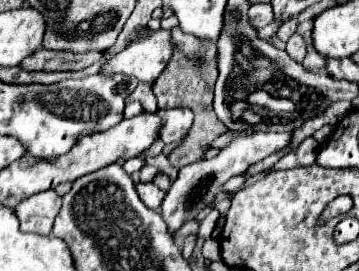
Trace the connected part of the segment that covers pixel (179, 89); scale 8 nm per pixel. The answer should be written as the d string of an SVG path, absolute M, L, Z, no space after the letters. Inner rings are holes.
M181 28L171 30L171 40L173 40L173 56L161 76L153 84L153 94L157 100L157 106L161 110L172 108L191 108L195 114L195 126L191 126L187 140L183 140L171 154L169 162L181 170L183 166L197 162L205 156L205 152L211 148L211 142L227 132L227 126L215 116L213 112L213 86L217 80L217 46L213 40L203 40L195 38L193 34L185 34ZM213 132L213 140L197 140L197 138L211 138L205 134Z

